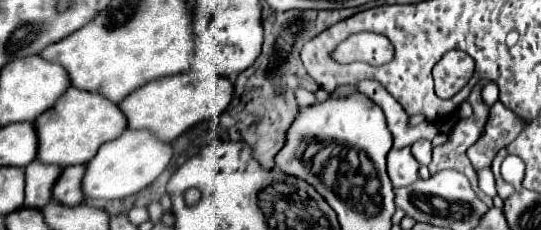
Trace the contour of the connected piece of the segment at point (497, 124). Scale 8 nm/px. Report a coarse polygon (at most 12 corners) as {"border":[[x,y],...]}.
{"border":[[498,100],[483,135],[467,149],[475,169],[521,133],[521,119]]}

